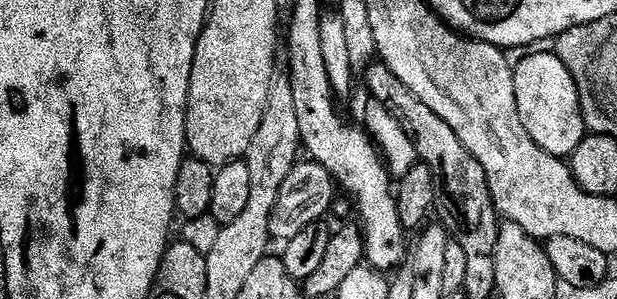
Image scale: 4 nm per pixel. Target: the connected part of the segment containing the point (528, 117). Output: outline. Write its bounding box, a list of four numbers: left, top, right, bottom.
[514,51,588,158]

